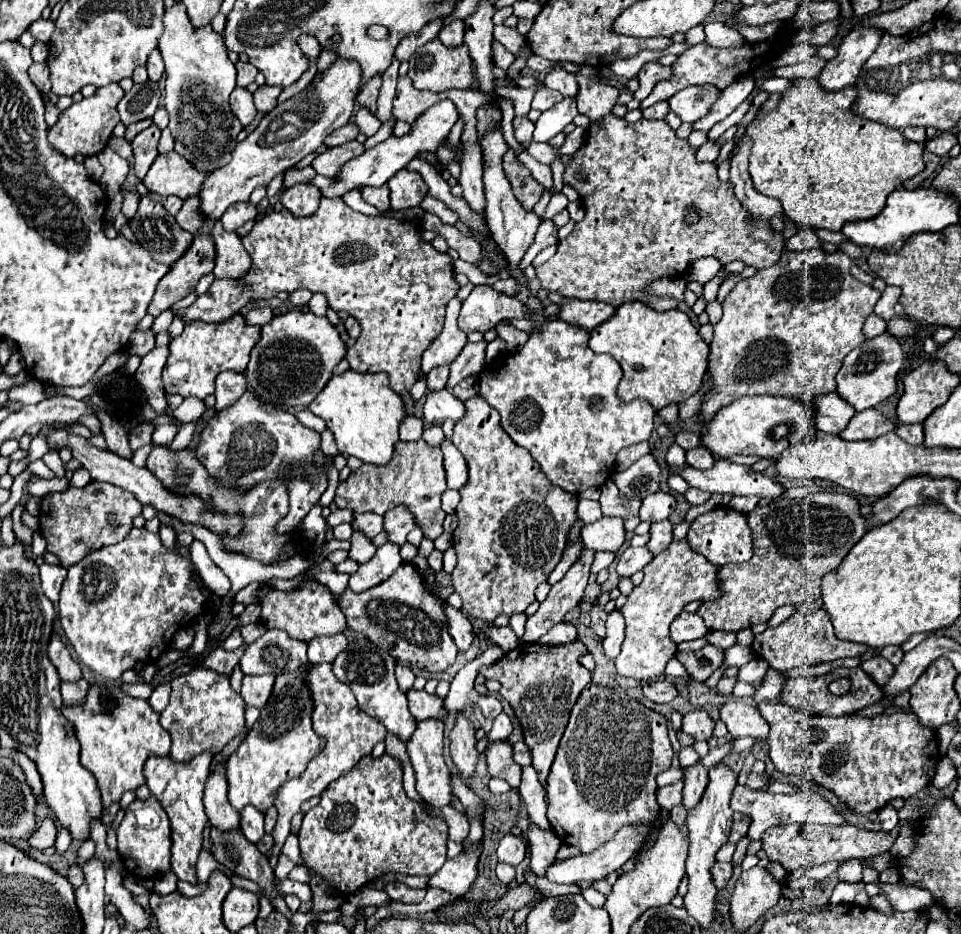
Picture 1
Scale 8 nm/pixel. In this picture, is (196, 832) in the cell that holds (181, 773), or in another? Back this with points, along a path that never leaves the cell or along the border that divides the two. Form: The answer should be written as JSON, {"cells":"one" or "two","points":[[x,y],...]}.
{"cells":"one","points":[[187,795],[199,819]]}

